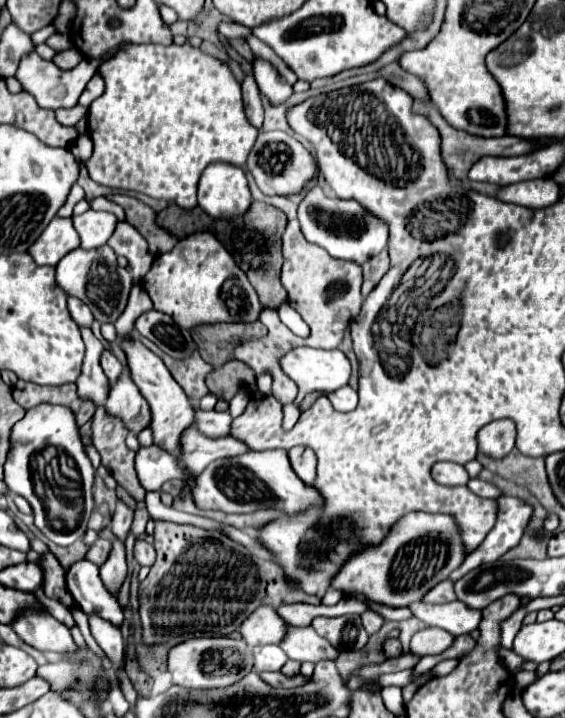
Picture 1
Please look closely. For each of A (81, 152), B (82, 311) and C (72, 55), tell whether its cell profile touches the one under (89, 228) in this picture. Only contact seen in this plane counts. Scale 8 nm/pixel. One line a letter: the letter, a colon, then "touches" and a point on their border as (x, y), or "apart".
A: apart
B: apart
C: apart

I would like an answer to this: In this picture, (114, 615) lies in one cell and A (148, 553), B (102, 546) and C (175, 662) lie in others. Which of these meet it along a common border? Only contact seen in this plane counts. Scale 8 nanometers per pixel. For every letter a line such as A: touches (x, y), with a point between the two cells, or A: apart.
A: apart
B: touches (92, 562)
C: apart

